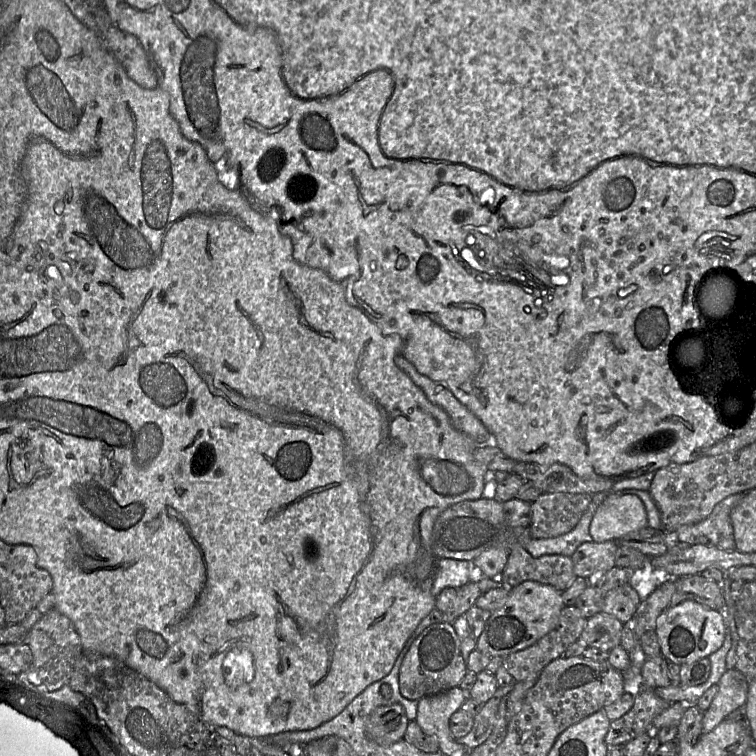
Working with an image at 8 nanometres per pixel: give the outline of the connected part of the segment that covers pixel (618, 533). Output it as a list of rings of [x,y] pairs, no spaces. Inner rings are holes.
[[[611,494],[597,508],[589,532],[593,542],[603,543],[619,541],[647,526],[646,509],[637,496]]]

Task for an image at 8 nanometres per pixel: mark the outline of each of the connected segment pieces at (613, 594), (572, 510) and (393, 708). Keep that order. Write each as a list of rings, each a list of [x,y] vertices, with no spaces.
[[[627,583],[605,595],[602,612],[615,617],[623,625],[630,624],[640,602],[638,593]]]
[[[544,493],[531,503],[531,523],[528,527],[532,539],[549,539],[564,535],[575,528],[587,511],[593,494]]]
[[[401,704],[380,706],[367,720],[367,735],[380,745],[389,745],[404,738],[409,720]]]

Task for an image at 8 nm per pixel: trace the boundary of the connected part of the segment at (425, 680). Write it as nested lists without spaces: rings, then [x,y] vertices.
[[[452,623],[432,624],[416,638],[405,655],[399,671],[400,692],[409,700],[419,700],[459,686],[466,673],[460,640]]]

